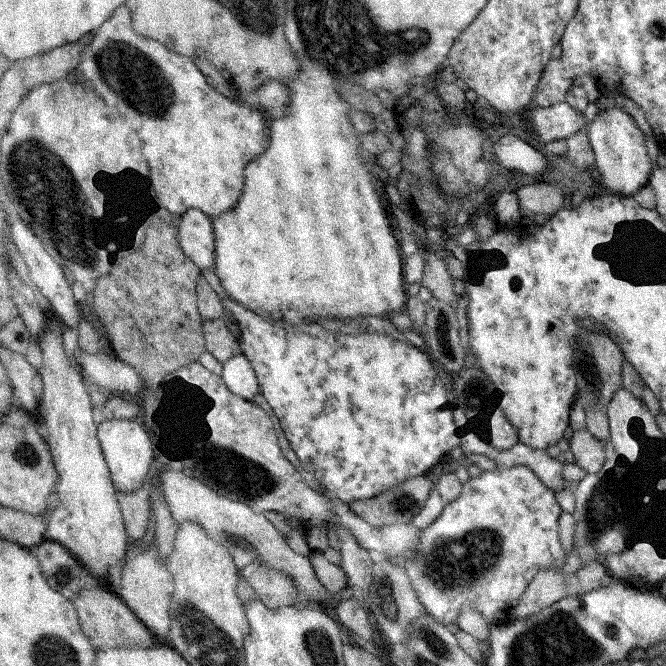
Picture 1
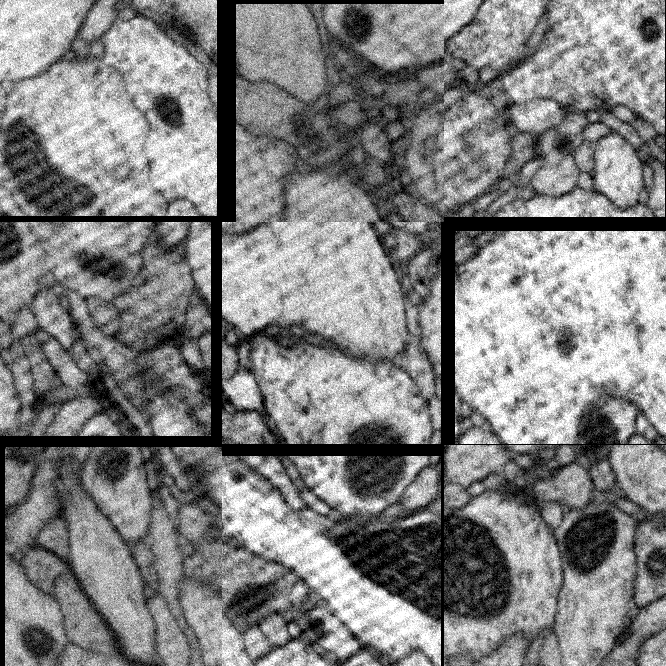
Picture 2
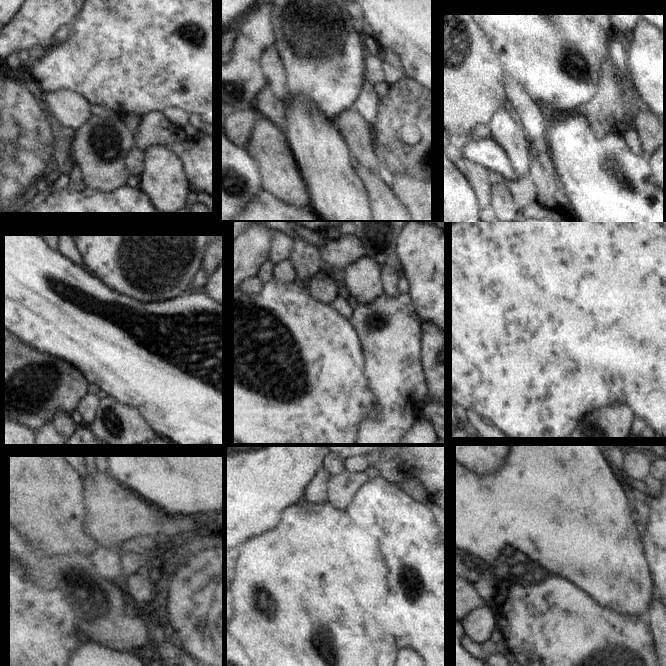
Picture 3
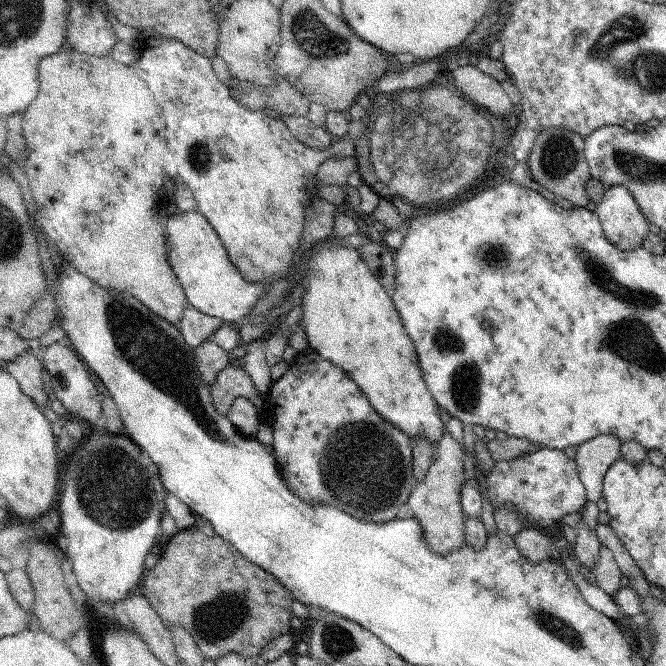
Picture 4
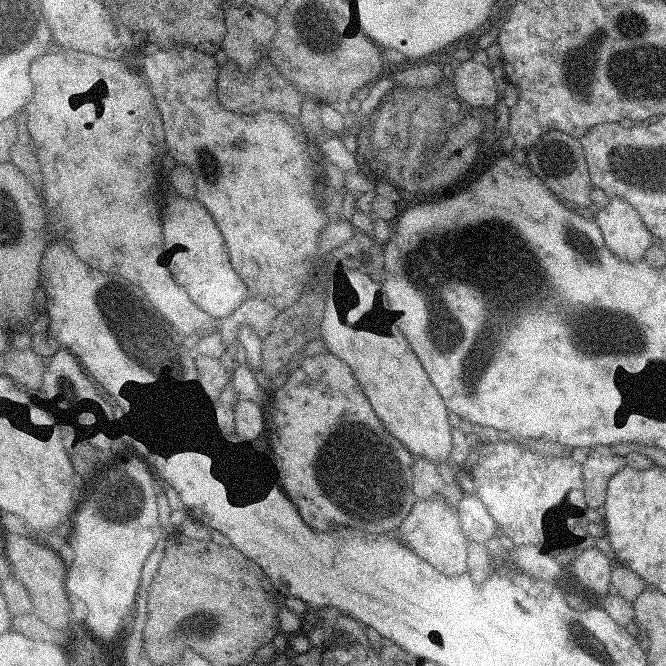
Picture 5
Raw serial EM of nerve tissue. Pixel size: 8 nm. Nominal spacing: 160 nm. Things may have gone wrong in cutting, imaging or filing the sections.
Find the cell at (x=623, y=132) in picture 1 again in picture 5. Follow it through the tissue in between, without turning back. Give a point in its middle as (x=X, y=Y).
(x=625, y=234)

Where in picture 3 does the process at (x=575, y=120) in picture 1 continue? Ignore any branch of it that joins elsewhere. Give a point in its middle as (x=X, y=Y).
(x=73, y=111)

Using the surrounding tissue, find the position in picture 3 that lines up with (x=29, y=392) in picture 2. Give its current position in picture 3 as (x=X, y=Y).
(x=481, y=193)

